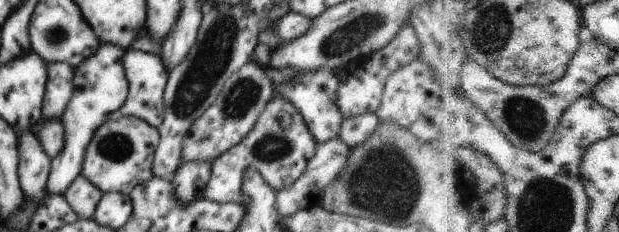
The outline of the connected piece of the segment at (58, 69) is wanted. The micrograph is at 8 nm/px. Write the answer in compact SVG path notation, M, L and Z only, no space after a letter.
M50 63L47 65L48 80L45 97L41 108L42 117L46 121L61 122L61 116L72 98L73 68L66 63Z

